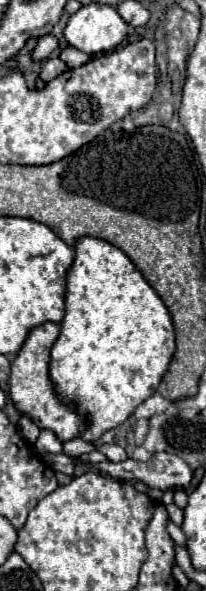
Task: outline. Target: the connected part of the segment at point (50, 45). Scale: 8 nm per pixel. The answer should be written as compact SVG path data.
M54 34L40 36L36 48L32 50L32 60L34 60L34 62L42 62L42 60L46 60L58 46L60 46L60 42L58 42L58 38L56 38Z

